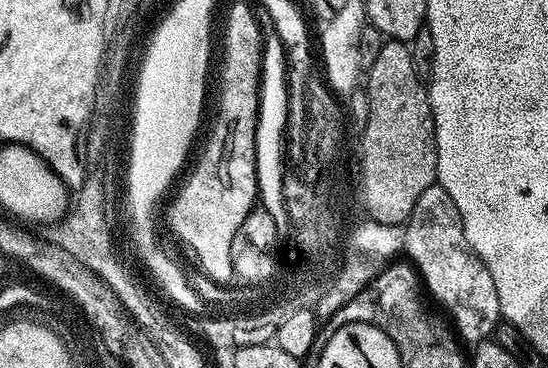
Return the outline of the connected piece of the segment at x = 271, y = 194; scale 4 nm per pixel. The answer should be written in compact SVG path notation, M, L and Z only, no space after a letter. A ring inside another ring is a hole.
M272 28L266 29L263 34L261 89L259 93L261 96L261 111L257 114L257 135L255 136L257 192L260 205L277 216L285 209L284 178L286 171L283 167L281 168L281 154L283 158L283 147L287 142L288 87L286 86L286 54L284 44Z

